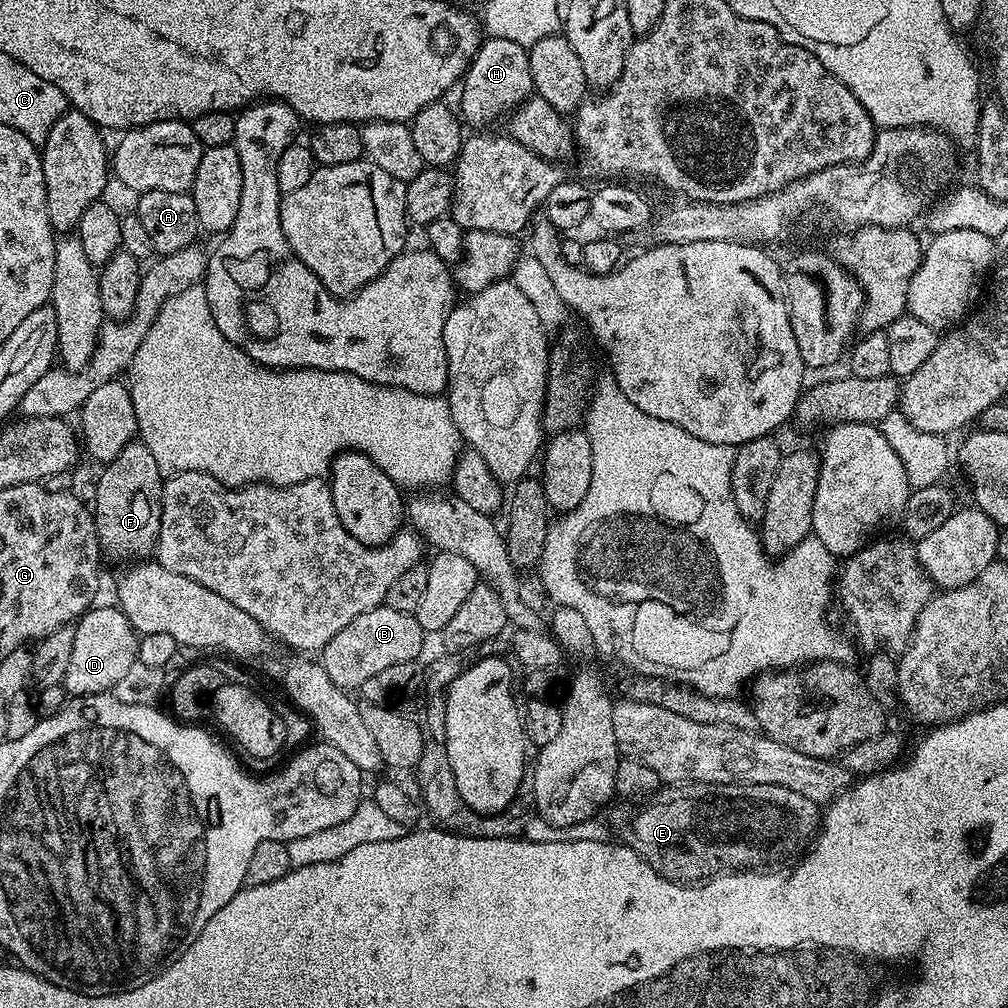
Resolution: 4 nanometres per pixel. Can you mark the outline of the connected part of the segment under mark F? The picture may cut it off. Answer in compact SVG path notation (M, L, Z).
M139 442L127 444L118 454L118 458L107 461L103 465L104 473L96 480L96 508L94 519L96 522L96 536L100 539L101 549L120 560L131 561L133 558L148 558L153 555L156 539L160 533L162 522L162 490L165 477L160 475L158 462L150 455L150 450Z

